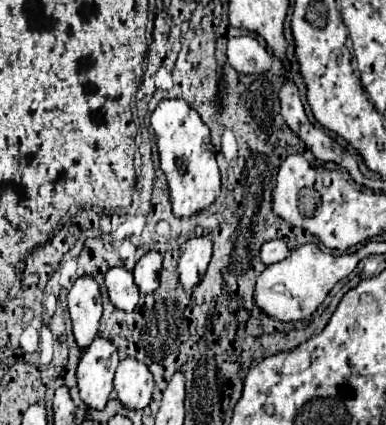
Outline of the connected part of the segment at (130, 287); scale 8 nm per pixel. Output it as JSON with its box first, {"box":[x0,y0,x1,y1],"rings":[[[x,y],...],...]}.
{"box":[105,267,141,311],"rings":[[[111,267],[105,275],[105,285],[109,291],[109,299],[117,309],[133,311],[137,307],[141,293],[137,291],[131,271],[123,267]]]}

